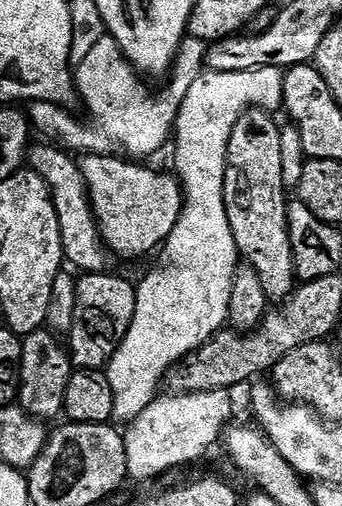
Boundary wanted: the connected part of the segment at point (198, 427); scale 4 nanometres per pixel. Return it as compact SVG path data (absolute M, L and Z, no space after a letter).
M227 391L160 394L138 414L124 432L126 466L134 481L152 480L171 468L200 460L223 437L232 416L232 400Z

